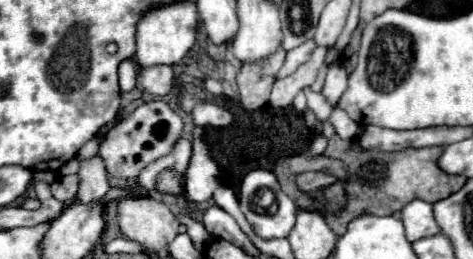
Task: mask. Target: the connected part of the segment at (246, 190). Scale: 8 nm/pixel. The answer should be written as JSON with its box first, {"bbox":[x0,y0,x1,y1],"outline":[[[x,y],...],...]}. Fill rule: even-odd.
{"bbox":[240,169,298,239],"outline":[[[254,169],[244,177],[240,187],[240,209],[260,239],[288,237],[294,229],[294,219],[298,213],[294,201],[280,189],[276,175],[266,169]]]}

